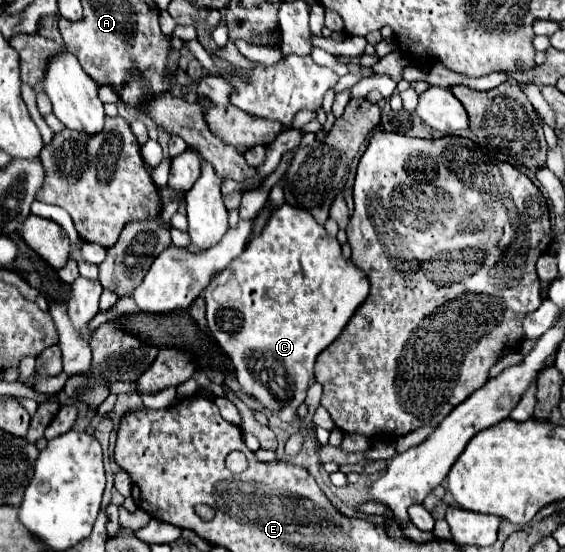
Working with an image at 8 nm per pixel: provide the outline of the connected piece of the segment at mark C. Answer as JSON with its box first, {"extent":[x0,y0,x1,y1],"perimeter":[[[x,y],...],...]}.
{"extent":[204,203,370,421],"perimeter":[[[288,203],[274,209],[264,231],[250,241],[238,257],[238,263],[244,265],[238,277],[236,271],[228,267],[216,275],[204,291],[210,333],[232,361],[242,389],[282,421],[294,421],[298,405],[314,383],[312,369],[318,353],[322,353],[342,333],[350,317],[366,301],[370,293],[368,277],[364,277],[354,263],[344,259],[338,239],[328,235],[308,211]]]}

